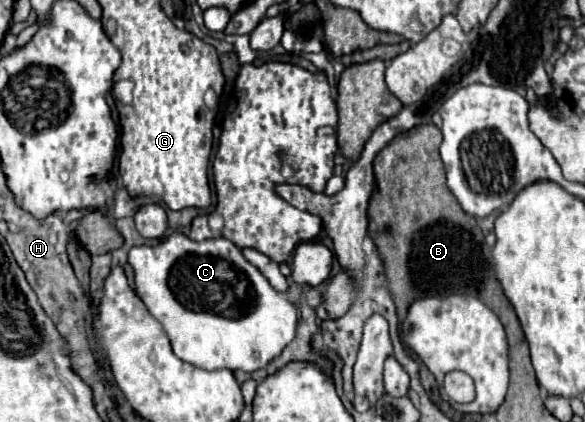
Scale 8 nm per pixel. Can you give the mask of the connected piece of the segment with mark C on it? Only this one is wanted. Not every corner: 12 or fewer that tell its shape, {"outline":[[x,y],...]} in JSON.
{"outline":[[224,237],[132,247],[172,351],[254,373],[296,307]]}

